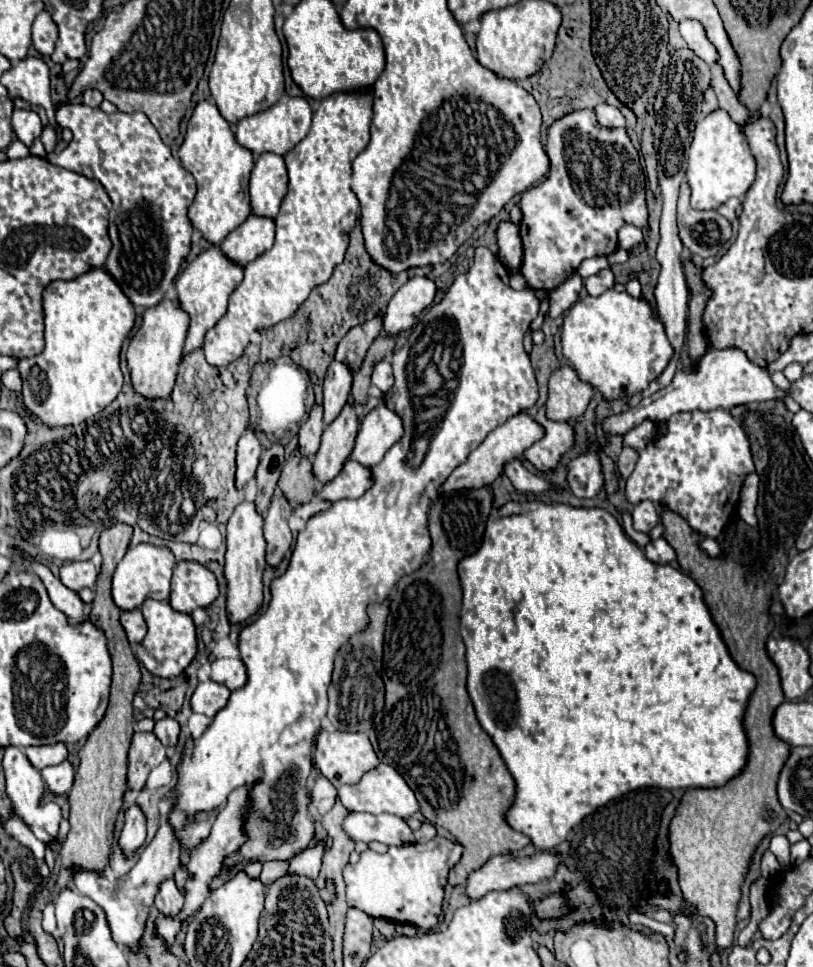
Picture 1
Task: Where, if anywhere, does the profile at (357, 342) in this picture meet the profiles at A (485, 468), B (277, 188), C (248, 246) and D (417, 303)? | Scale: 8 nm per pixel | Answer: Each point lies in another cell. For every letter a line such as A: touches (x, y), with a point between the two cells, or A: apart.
A: apart
B: apart
C: apart
D: touches (382, 322)

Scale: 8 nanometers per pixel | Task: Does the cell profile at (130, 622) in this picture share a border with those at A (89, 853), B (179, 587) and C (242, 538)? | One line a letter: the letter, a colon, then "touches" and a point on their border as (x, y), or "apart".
A: touches (124, 629)
B: apart
C: apart

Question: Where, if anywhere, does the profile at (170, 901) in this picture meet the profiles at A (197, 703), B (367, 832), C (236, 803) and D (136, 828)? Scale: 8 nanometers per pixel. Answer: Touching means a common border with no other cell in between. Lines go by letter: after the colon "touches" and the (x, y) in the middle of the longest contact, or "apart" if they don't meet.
A: apart
B: apart
C: touches (180, 910)
D: apart

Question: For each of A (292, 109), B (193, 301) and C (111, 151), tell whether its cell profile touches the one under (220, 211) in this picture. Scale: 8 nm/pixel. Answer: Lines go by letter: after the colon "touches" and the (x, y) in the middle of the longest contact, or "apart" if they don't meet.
A: touches (240, 143)
B: touches (213, 243)
C: touches (194, 196)

